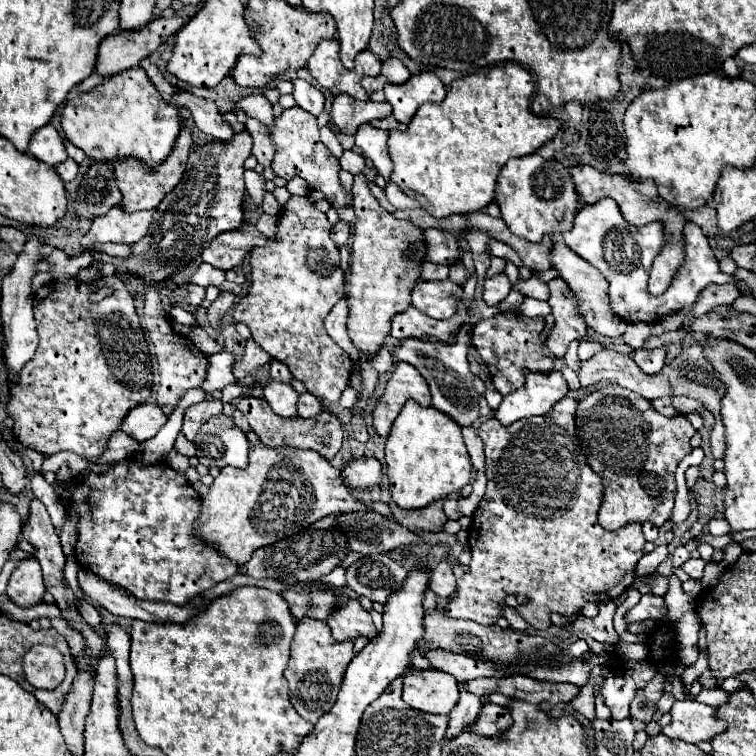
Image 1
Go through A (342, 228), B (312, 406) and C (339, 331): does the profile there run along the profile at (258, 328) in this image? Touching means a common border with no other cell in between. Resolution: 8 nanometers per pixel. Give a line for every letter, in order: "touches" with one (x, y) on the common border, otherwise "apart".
A: touches (332, 239)
B: touches (316, 396)
C: touches (330, 336)

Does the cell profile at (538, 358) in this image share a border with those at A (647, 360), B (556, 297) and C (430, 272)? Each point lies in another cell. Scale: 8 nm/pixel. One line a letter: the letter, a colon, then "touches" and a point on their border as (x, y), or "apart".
A: apart
B: touches (546, 351)
C: apart

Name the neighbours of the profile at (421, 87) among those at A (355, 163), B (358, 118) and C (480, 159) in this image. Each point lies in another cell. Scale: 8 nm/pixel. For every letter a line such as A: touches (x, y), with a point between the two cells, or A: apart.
A: apart
B: touches (390, 105)
C: touches (427, 102)

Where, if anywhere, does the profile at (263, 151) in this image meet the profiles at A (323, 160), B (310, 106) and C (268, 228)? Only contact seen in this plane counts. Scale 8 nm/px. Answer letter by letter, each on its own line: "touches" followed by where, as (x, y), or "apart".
A: touches (273, 143)
B: apart
C: apart

